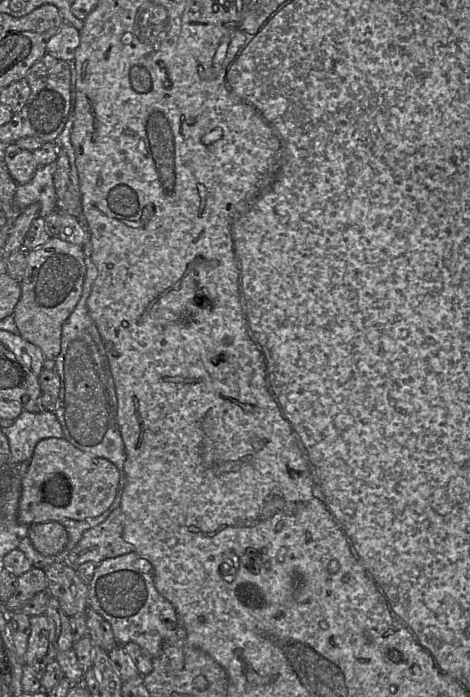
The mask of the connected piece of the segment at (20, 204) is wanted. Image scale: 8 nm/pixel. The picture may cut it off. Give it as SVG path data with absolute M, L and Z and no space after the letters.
M56 162L39 166L33 178L25 184L18 184L14 195L14 204L20 211L32 203L40 204L39 217L47 217L57 208L57 194L53 182Z

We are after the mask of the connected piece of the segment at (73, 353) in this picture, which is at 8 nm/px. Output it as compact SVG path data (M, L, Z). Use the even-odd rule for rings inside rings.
M85 257L84 262L86 266L86 274L84 278L82 294L73 312L62 325L61 350L58 356L54 359L55 360L54 370L59 375L60 378L59 398L57 400L57 407L54 413L61 425L64 434L64 439L66 439L69 443L71 443L79 450L89 454L90 456L105 458L112 462L119 471L119 483L117 486L116 496L112 505L101 515L94 518L86 518L84 520L72 520L65 518L59 521L59 523L63 525L63 527L66 529L68 533L68 541L66 546L61 552L59 552L56 555L49 556L49 558L57 557L57 562L63 561L68 556L69 552L76 546L76 544L81 539L82 534L86 530L102 523L104 520L107 519L107 517L113 510L119 507L122 492L125 485L125 474L123 468L126 459L126 453L122 436L117 424L117 398L114 380L111 375L111 370L106 356L102 338L96 325L89 316L87 309L87 299L91 293L93 282L97 276L97 270L92 260L89 260L89 257Z

